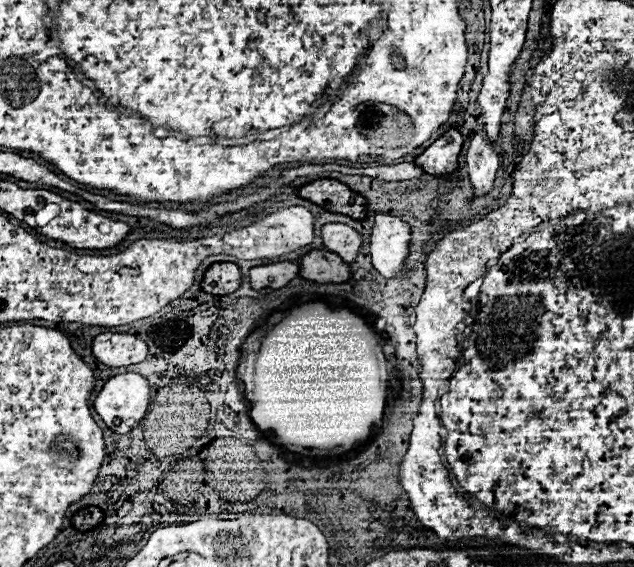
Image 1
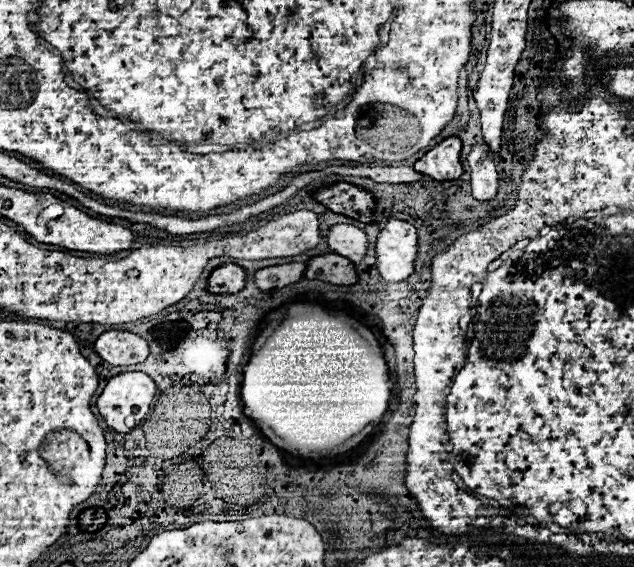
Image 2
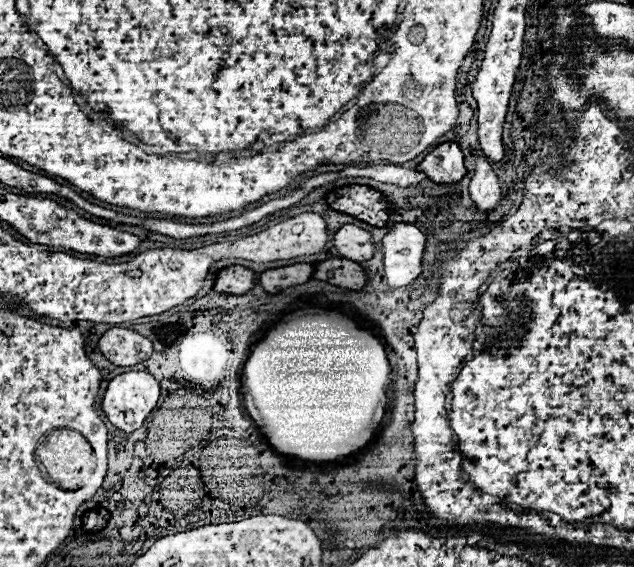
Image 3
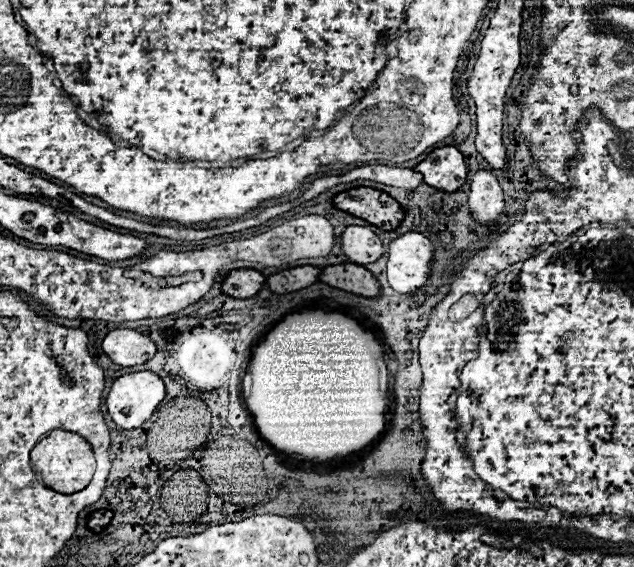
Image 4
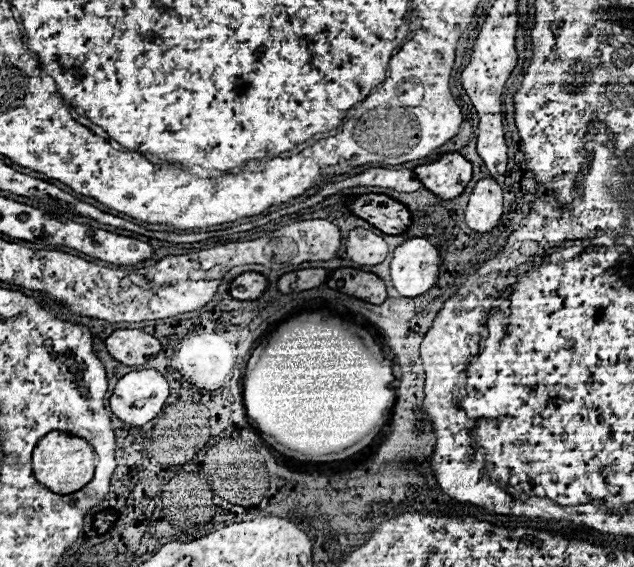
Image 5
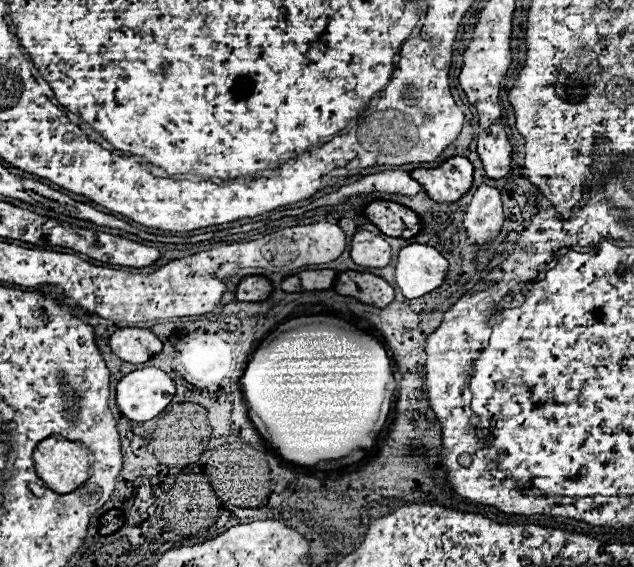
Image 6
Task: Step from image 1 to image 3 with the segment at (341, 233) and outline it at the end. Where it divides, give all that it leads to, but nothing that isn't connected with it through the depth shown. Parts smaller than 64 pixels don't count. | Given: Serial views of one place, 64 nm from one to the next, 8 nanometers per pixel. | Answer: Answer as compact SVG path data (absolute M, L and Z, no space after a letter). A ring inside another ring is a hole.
M344 224L336 234L334 234L334 246L344 258L350 258L354 262L366 262L374 256L376 244L372 242L372 234L354 226L354 224Z

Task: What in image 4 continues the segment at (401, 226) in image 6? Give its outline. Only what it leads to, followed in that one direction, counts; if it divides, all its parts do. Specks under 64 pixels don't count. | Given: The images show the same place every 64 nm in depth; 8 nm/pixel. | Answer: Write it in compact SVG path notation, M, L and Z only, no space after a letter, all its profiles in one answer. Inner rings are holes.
M354 188L342 192L334 198L334 204L340 210L346 210L348 214L370 222L372 226L382 226L386 232L396 230L404 220L404 210L400 204L388 194L372 188Z

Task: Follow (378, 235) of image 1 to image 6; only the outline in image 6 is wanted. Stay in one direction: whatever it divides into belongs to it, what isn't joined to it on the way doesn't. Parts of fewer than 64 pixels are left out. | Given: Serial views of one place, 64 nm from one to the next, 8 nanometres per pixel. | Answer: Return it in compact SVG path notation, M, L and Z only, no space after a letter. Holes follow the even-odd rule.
M410 244L398 254L396 282L406 298L420 298L440 288L446 274L446 258L432 246Z

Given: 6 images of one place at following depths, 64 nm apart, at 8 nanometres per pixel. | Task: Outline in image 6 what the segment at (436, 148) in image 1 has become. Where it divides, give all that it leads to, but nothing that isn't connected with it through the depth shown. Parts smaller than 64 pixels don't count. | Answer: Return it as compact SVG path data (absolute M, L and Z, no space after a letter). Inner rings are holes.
M454 156L438 168L418 168L410 176L426 190L434 202L458 202L472 186L474 168L468 158Z

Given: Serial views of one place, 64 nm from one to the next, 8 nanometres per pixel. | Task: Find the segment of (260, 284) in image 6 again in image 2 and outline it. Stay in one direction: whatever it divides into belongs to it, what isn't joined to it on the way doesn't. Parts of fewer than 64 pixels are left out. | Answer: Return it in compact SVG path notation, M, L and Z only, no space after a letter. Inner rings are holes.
M236 264L218 266L208 278L208 292L212 294L236 294L246 286L246 270Z

